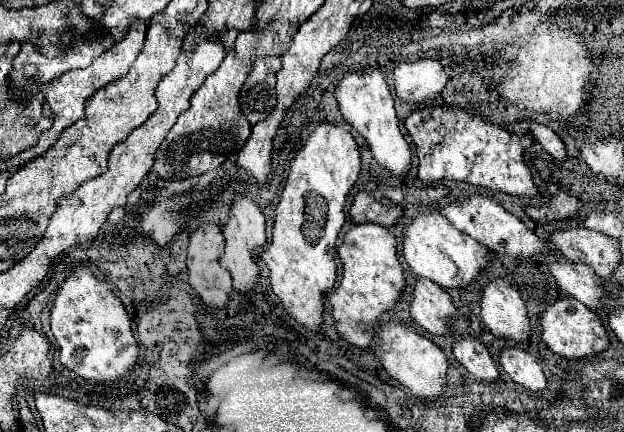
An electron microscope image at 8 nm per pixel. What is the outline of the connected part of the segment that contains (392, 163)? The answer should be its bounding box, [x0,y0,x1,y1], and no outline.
[335,67,411,177]

